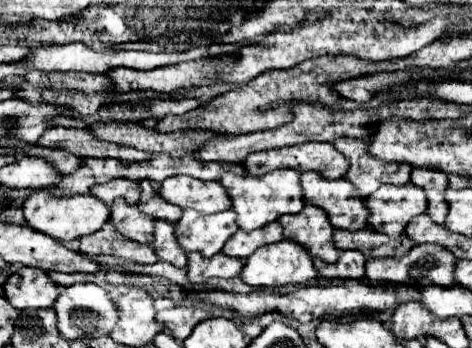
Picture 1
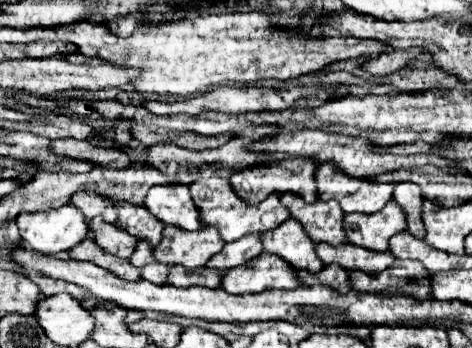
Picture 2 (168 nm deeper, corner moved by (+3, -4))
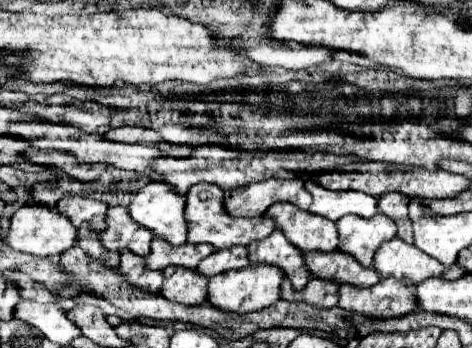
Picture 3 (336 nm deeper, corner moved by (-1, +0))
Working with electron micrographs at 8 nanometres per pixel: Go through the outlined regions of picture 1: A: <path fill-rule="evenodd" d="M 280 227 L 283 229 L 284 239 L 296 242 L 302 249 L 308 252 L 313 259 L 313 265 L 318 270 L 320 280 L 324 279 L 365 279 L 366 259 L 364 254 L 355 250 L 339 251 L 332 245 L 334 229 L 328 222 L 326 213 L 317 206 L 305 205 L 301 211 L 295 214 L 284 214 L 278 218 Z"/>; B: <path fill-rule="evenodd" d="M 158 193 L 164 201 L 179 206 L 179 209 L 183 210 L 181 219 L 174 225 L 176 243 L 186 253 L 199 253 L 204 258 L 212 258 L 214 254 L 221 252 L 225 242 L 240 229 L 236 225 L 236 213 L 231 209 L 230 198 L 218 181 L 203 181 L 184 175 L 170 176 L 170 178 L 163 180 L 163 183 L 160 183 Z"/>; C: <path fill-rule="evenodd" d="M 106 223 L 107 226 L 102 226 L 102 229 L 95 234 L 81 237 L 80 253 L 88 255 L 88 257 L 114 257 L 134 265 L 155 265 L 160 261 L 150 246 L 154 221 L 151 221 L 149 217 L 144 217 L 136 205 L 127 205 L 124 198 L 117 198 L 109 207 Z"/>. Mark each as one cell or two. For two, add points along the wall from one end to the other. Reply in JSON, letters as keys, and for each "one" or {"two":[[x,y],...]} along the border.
{"A":{"two":[[341,252],[332,262],[322,261],[319,258],[313,259]]},"B":{"two":[[230,209],[206,215],[202,215],[191,208],[183,210]]},"C":{"two":[[108,221],[124,237],[137,241],[140,244],[149,245]]}}

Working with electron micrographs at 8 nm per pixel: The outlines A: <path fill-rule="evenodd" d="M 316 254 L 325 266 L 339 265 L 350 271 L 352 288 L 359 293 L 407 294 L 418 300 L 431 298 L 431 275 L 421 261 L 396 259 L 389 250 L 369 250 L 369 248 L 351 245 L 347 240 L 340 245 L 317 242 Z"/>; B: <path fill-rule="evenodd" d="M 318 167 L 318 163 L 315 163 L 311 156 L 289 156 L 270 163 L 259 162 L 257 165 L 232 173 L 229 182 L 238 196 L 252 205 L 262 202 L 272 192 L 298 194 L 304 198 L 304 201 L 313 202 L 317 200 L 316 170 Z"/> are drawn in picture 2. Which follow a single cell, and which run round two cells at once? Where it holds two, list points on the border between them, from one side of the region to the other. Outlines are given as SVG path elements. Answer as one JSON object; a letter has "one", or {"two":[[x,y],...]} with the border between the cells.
{"A":{"two":[[396,260],[387,268],[375,273],[362,272],[358,269],[350,271]]},"B":"one"}

